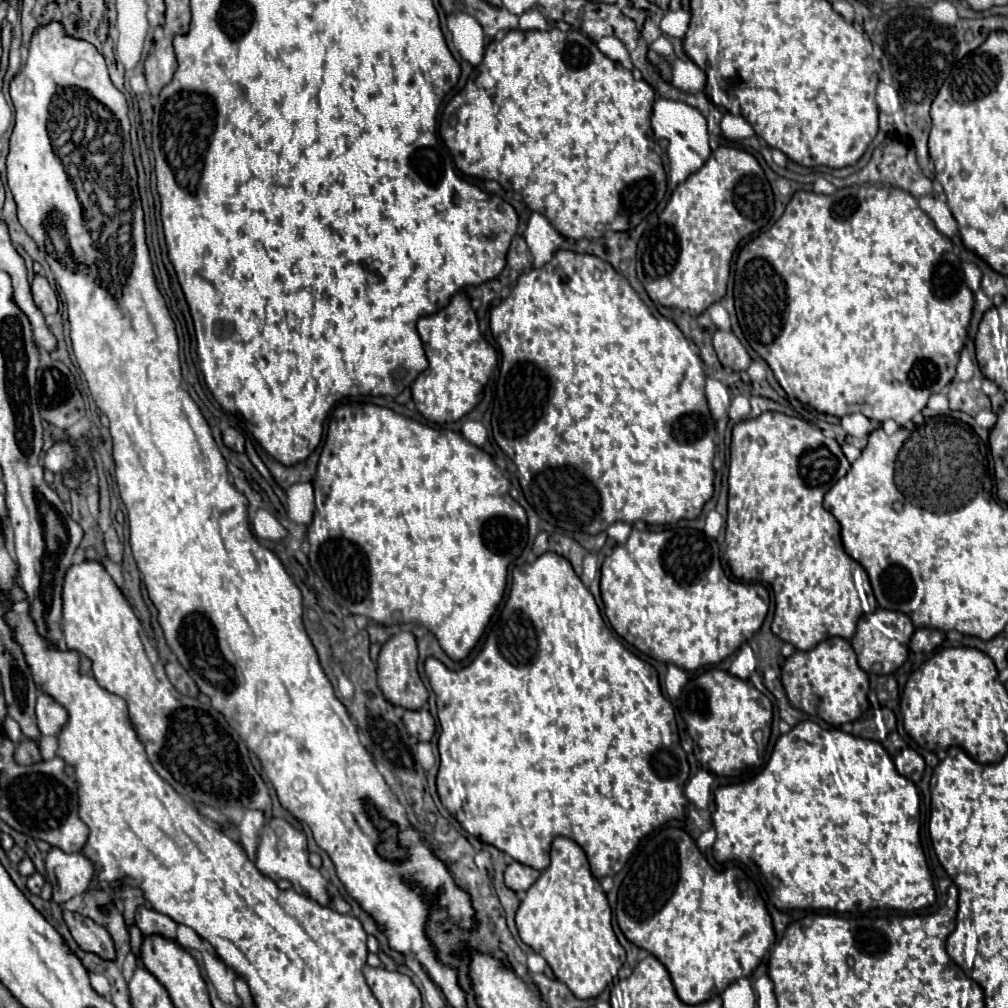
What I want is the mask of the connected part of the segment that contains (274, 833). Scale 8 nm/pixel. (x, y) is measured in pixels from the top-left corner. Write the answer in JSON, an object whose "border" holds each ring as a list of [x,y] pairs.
{"border":[[[271,818],[271,822],[263,828],[261,834],[261,844],[257,850],[257,860],[255,860],[257,870],[271,878],[273,882],[285,878],[293,884],[293,888],[299,894],[307,894],[311,900],[315,900],[321,906],[331,904],[331,894],[329,894],[329,880],[309,864],[309,850],[307,850],[307,838],[303,832],[295,830],[291,824],[287,824],[281,818]]]}

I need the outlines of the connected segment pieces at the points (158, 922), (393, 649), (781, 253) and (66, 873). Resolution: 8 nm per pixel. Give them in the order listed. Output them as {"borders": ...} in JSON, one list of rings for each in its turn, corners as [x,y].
{"borders":[[[[139,906],[135,910],[135,922],[143,934],[161,934],[167,938],[175,938],[177,924],[169,916],[153,910],[151,906]]],[[[401,630],[401,632],[393,634],[381,646],[381,652],[377,658],[377,684],[383,692],[383,696],[395,706],[403,706],[409,710],[425,706],[429,694],[427,694],[427,688],[423,686],[423,680],[417,672],[417,644],[415,644],[413,632]]],[[[849,186],[837,190],[835,194],[815,194],[799,190],[793,194],[783,216],[771,228],[755,236],[749,244],[745,244],[737,256],[733,288],[737,320],[749,346],[761,358],[765,358],[765,362],[785,391],[787,401],[804,420],[812,421],[812,411],[807,407],[811,406],[817,412],[833,414],[839,418],[845,414],[861,412],[871,420],[883,422],[887,418],[893,418],[897,424],[905,426],[917,412],[927,406],[931,394],[941,392],[953,380],[955,366],[959,362],[959,354],[967,338],[967,326],[973,312],[973,292],[967,290],[961,260],[953,254],[955,252],[951,240],[935,228],[933,220],[919,208],[917,200],[901,188]]],[[[51,848],[45,856],[47,882],[53,888],[53,902],[65,904],[67,900],[87,892],[95,866],[83,854],[65,854],[59,848]]]]}

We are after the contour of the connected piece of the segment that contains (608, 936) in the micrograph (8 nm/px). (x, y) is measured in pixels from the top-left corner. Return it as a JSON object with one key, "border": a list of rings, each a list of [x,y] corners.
{"border":[[[557,836],[551,844],[551,864],[527,890],[517,910],[521,940],[541,954],[553,974],[577,996],[595,998],[615,980],[625,962],[625,950],[611,926],[611,908],[601,882],[591,874],[585,852],[577,842]]]}

